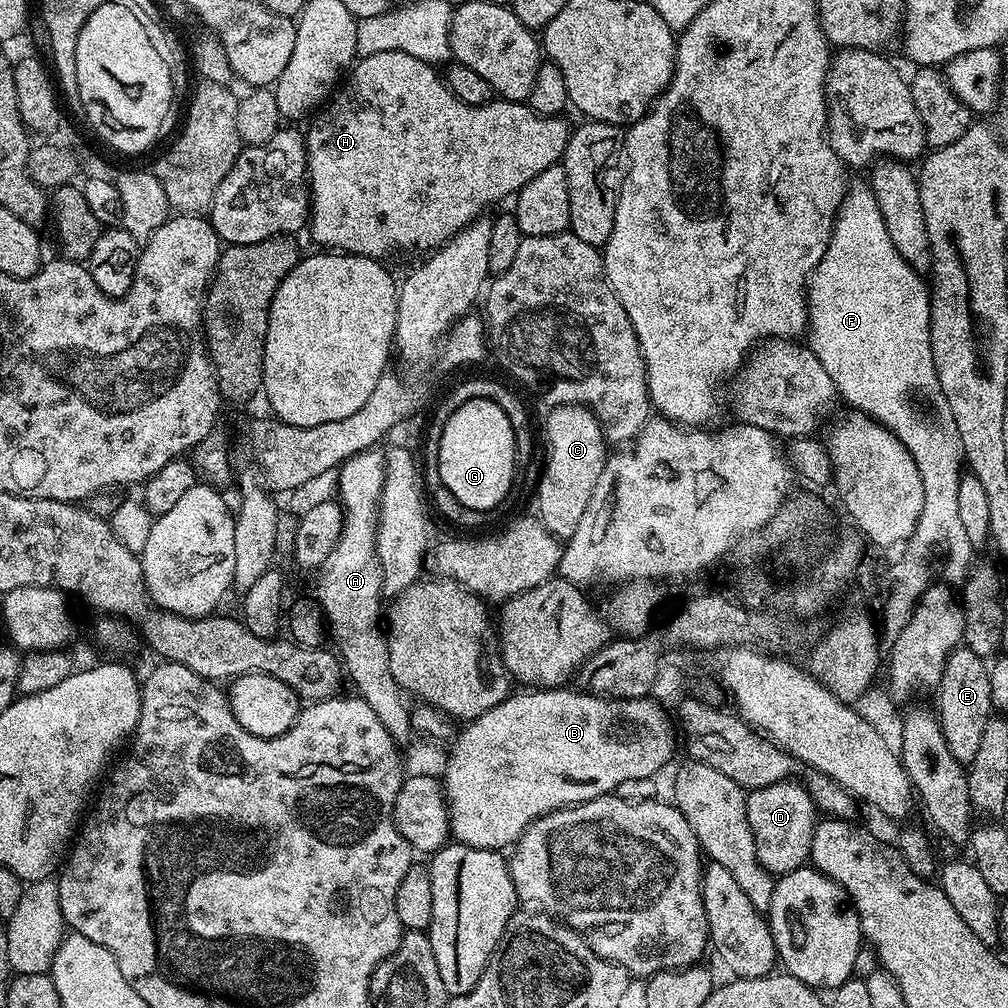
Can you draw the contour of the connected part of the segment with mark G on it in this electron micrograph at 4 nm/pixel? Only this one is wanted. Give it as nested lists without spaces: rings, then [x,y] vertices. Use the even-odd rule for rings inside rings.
[[[474,398],[462,402],[454,414],[444,423],[444,429],[440,435],[440,442],[434,449],[436,455],[436,468],[440,471],[440,484],[454,494],[454,498],[460,503],[460,507],[469,508],[475,512],[491,513],[491,508],[496,508],[508,492],[513,491],[512,479],[516,473],[516,439],[514,430],[510,426],[510,418],[502,406],[498,406],[491,398]]]

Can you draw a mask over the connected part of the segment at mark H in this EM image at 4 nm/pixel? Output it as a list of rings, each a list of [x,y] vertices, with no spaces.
[[[400,52],[374,53],[357,59],[343,81],[344,89],[340,88],[335,93],[336,101],[332,100],[323,109],[325,112],[306,128],[306,183],[310,193],[310,219],[306,228],[307,231],[312,231],[313,242],[324,247],[321,249],[335,250],[349,256],[368,256],[371,260],[379,261],[390,255],[392,248],[397,248],[400,252],[416,252],[421,248],[422,251],[431,253],[447,240],[451,240],[461,228],[467,228],[473,220],[481,219],[491,204],[496,204],[507,196],[515,197],[520,189],[525,188],[534,178],[538,178],[542,170],[563,161],[570,135],[570,127],[568,128],[564,118],[540,116],[533,108],[528,107],[527,103],[503,98],[493,99],[491,104],[467,104],[449,90],[445,77],[441,73],[439,76],[436,71],[437,69],[426,61]]]

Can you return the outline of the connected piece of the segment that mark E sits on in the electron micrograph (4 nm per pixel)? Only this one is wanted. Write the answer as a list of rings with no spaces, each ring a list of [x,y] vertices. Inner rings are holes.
[[[961,646],[952,652],[943,670],[940,686],[936,690],[938,708],[936,712],[950,754],[961,765],[969,765],[979,747],[983,727],[993,713],[990,698],[989,667],[983,657],[974,654],[967,646]]]

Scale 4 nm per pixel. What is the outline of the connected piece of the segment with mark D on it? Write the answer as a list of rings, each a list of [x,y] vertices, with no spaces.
[[[795,779],[783,780],[770,786],[753,788],[746,796],[746,818],[750,822],[750,834],[754,836],[758,862],[777,878],[805,867],[812,855],[818,809],[807,787],[796,783]]]

